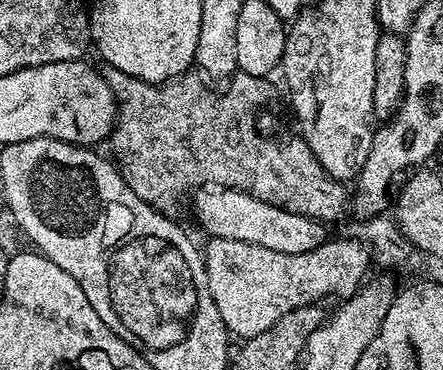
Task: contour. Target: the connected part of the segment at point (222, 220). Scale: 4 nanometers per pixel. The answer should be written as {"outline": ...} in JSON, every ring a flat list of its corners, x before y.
{"outline":[[201,185,193,190,192,201,193,213,209,237,239,239,243,243,255,243,287,255,306,253,327,239,326,226,317,218,292,213,239,189,229,189,226,185]]}

